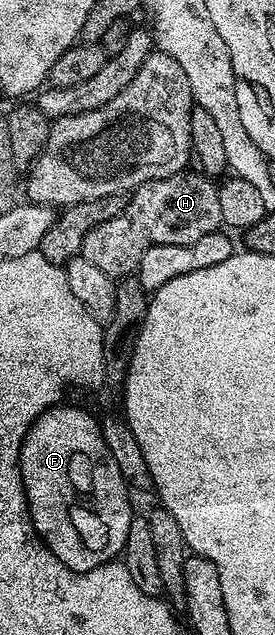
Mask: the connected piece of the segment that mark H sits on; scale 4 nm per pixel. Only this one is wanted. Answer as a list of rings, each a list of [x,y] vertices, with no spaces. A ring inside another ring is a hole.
[[[184,169],[176,175],[143,183],[130,192],[120,215],[89,229],[81,258],[118,281],[138,272],[141,257],[151,245],[193,245],[193,241],[209,237],[209,233],[222,227],[218,186],[198,170]]]

